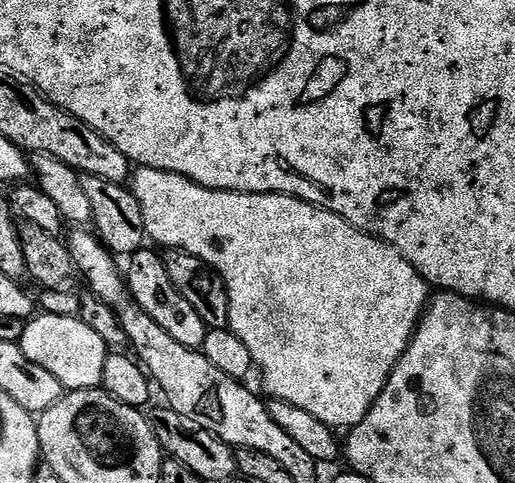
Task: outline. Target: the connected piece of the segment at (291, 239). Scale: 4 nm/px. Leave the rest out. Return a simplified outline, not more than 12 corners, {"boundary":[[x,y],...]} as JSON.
{"boundary":[[166,170],[153,245],[224,279],[271,399],[366,418],[430,303],[399,250]]}

